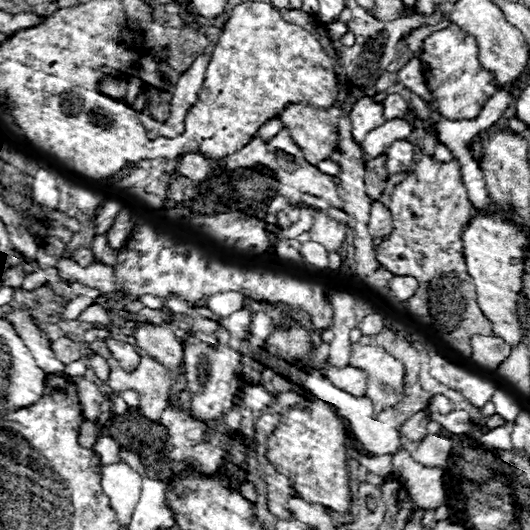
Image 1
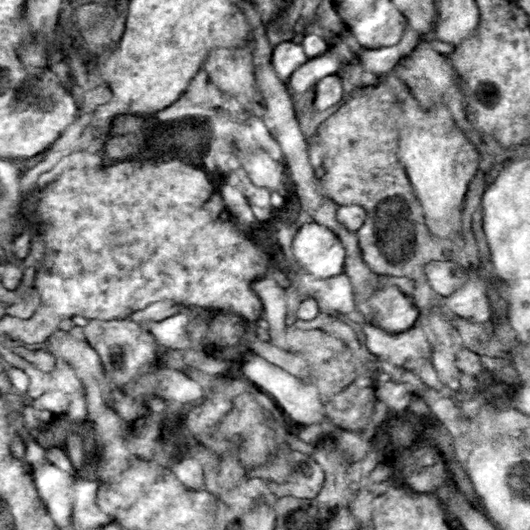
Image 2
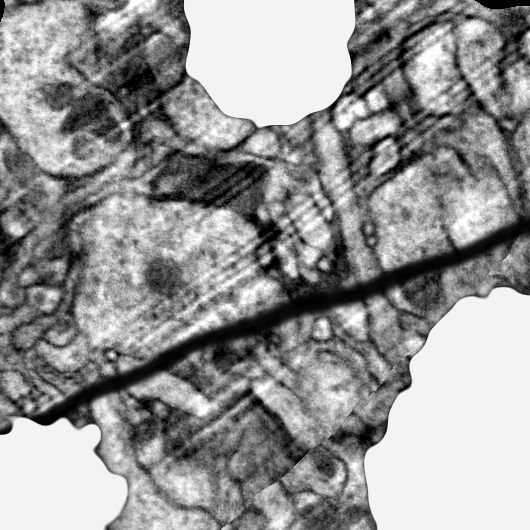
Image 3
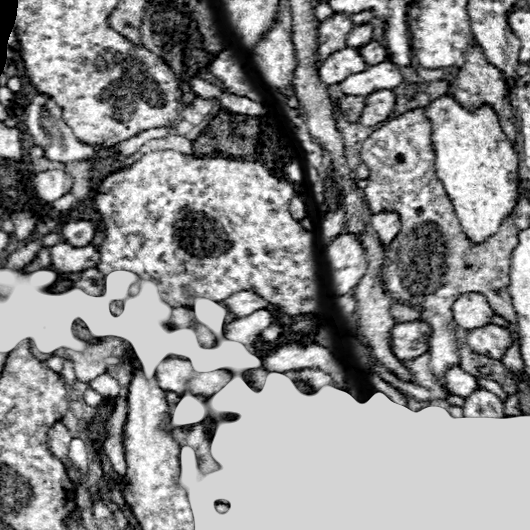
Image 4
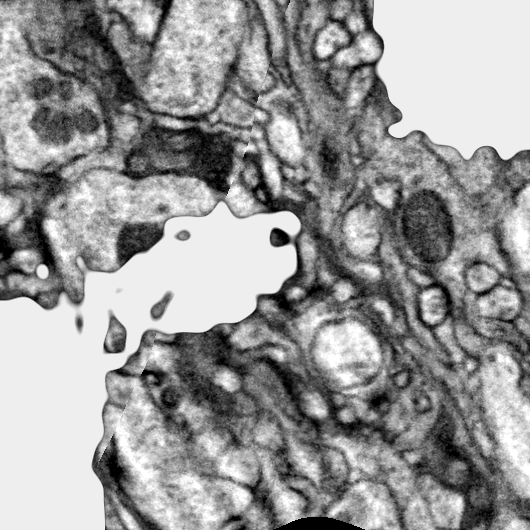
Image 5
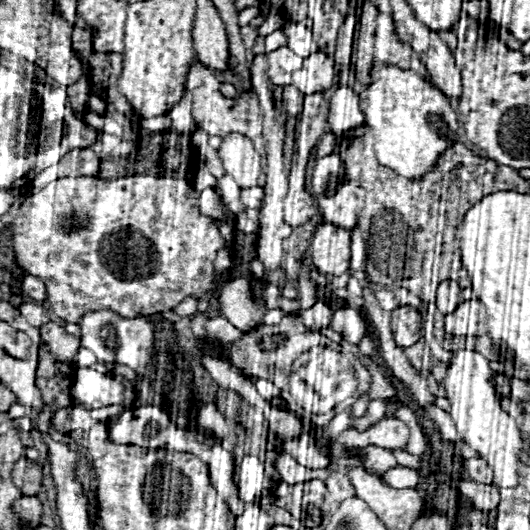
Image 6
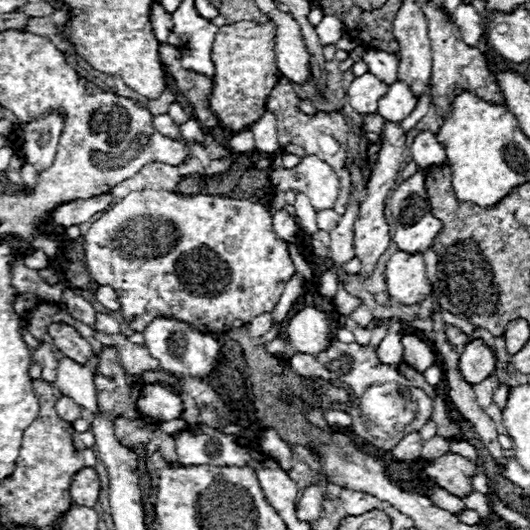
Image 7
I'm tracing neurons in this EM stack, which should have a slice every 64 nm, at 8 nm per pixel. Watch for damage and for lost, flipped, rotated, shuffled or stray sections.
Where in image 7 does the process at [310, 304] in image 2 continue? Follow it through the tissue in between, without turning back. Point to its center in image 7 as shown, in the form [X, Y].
[391, 353]

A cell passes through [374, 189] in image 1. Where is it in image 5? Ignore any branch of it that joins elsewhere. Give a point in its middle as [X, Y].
[338, 80]

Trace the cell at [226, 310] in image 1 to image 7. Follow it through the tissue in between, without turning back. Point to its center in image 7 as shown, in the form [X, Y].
[262, 324]

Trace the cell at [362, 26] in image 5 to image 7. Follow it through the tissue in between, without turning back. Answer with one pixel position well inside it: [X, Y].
[384, 66]

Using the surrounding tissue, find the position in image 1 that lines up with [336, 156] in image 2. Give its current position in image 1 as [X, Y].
[396, 226]

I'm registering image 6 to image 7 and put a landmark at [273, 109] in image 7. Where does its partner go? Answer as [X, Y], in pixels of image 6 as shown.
[190, 87]

